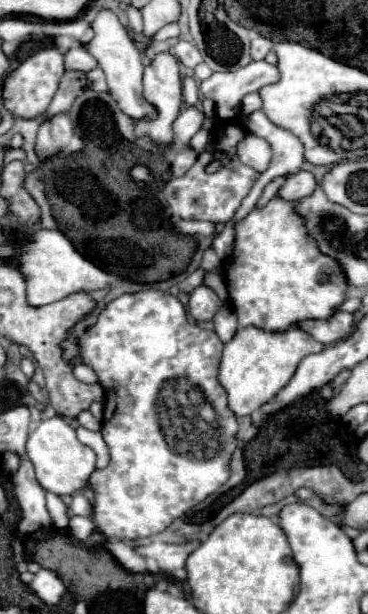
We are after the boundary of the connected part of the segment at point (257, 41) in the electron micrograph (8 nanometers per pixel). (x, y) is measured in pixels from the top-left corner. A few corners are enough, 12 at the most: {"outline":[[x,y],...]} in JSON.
{"outline":[[258,36],[252,40],[252,58],[264,60],[272,42]]}

